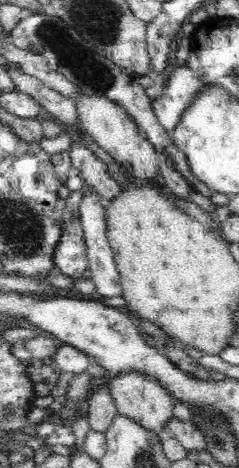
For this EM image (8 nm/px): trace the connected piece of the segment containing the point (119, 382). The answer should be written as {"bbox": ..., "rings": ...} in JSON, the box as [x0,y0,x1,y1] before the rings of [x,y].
{"bbox":[109,374,174,434],"rings":[[[141,374],[119,375],[109,382],[112,399],[118,414],[129,418],[132,422],[139,422],[139,426],[143,427],[147,432],[154,434],[163,434],[163,430],[167,428],[167,422],[173,417],[174,402],[171,395],[163,386],[155,382],[155,379],[144,378]]]}

